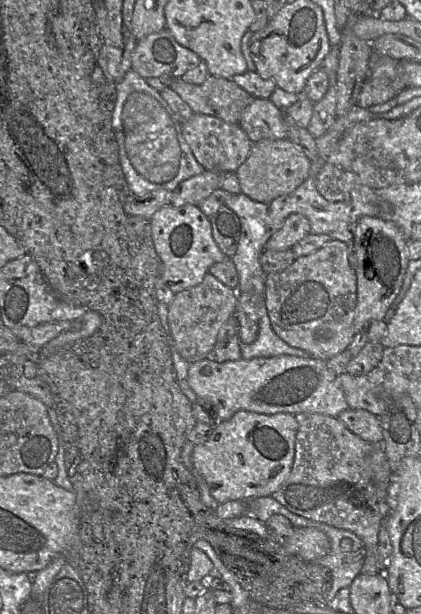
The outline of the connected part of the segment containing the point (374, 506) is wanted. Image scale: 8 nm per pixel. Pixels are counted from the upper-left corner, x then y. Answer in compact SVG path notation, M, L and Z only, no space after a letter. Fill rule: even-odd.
M322 414L294 416L298 423L298 431L292 468L287 479L271 497L295 515L355 533L362 540L365 549L361 573L380 573L379 530L392 511L392 485L390 489L379 488L371 478L371 469L366 464L366 456L373 449L373 444L350 431L337 417Z

